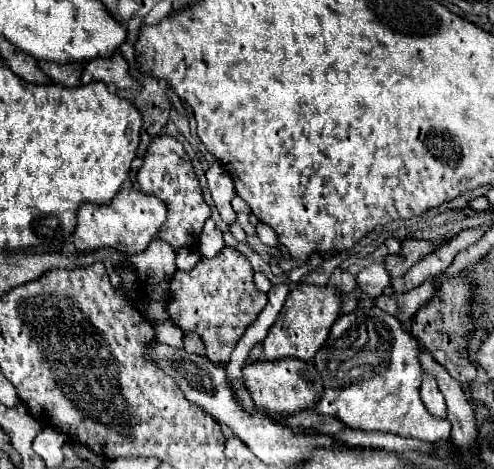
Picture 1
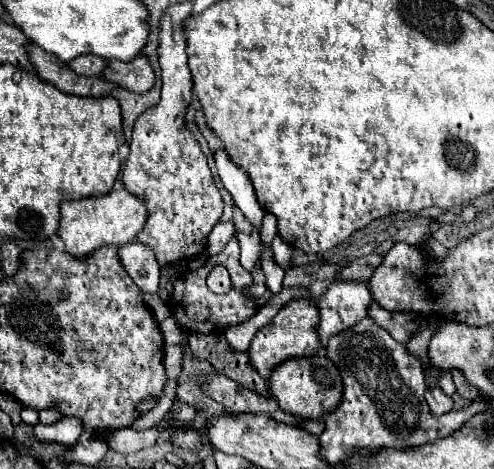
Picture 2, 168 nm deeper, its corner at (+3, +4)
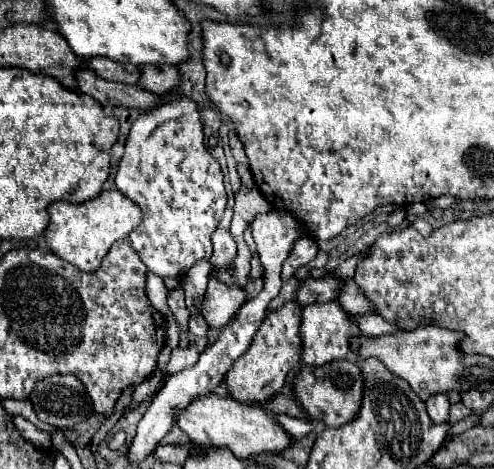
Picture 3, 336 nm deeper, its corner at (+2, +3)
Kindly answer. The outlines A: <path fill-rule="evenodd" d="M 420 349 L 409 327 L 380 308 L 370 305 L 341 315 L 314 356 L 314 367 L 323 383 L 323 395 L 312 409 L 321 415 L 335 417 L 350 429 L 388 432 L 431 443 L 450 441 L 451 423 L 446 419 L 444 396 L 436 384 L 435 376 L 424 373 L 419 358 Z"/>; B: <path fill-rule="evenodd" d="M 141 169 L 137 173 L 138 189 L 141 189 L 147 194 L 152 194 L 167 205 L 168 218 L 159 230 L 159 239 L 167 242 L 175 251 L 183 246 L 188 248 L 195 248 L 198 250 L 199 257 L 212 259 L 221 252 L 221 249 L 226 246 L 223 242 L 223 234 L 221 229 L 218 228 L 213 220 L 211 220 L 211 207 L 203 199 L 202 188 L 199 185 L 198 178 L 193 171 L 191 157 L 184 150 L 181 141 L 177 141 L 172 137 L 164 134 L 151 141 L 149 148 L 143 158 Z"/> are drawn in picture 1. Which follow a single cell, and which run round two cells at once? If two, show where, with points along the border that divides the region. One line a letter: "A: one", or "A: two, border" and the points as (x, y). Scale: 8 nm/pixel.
A: two, border (424, 373), (418, 389), (420, 399), (428, 411), (437, 417), (445, 419)
B: two, border (209, 216), (198, 233), (195, 247)

